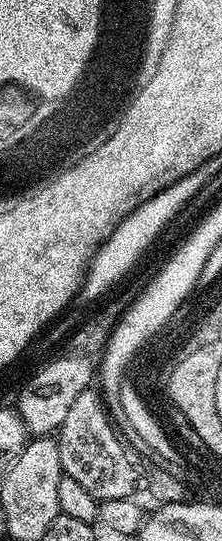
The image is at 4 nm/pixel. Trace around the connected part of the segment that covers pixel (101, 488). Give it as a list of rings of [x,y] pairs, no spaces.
[[[89,387],[74,399],[70,412],[66,419],[62,419],[58,430],[58,440],[60,443],[60,472],[63,476],[74,479],[78,487],[85,491],[90,491],[90,495],[96,498],[97,502],[109,501],[110,499],[135,498],[136,492],[142,489],[142,482],[145,480],[145,462],[140,462],[140,457],[134,450],[128,449],[126,442],[120,438],[118,430],[112,426],[112,421],[108,418],[108,409],[105,398],[101,396],[99,388]]]

